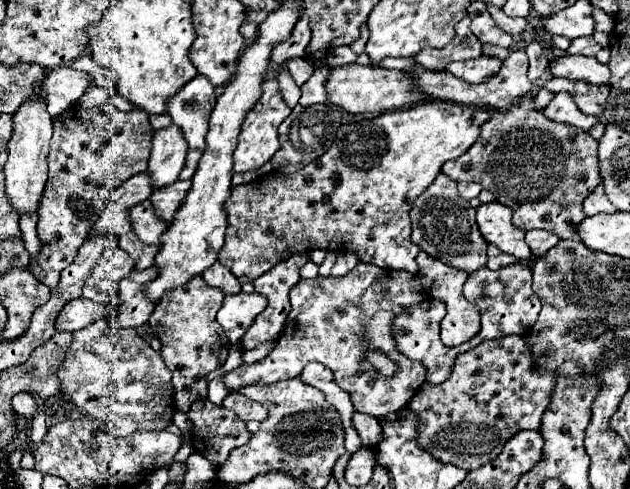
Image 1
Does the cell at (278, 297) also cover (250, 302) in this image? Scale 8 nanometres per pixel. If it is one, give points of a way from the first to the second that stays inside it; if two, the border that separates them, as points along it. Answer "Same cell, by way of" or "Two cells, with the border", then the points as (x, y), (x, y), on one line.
Two cells, with the border (239, 345), (245, 333), (254, 326), (255, 319), (268, 305), (267, 297), (255, 292)

